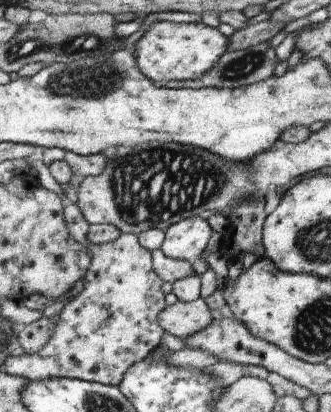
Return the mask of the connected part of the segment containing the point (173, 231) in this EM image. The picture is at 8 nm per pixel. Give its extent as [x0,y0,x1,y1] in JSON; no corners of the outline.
[162,217,214,263]

